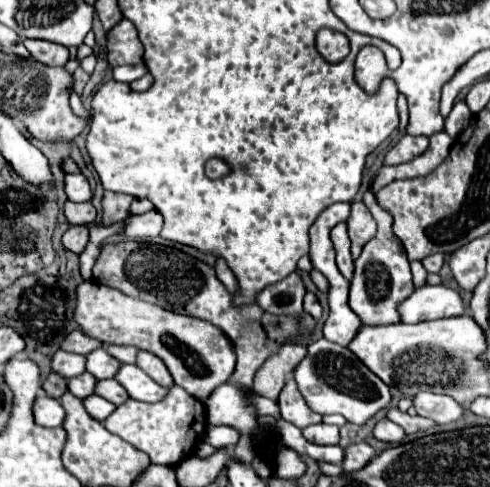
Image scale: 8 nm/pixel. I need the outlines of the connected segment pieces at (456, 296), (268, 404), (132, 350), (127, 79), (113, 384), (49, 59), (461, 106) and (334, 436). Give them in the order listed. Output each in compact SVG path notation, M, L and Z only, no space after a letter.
M426 285L422 289L416 289L406 301L398 307L404 323L420 323L420 321L432 321L442 317L456 317L464 315L468 307L462 301L462 295L458 289L446 287L446 285Z
M254 395L252 397L254 405L256 405L257 416L271 415L276 420L281 419L278 403L272 401L272 399L266 399L266 397L260 397L260 395Z
M108 345L106 351L114 355L122 363L134 363L136 361L136 347L118 347L118 345Z
M144 63L138 65L124 65L124 67L113 68L113 79L124 83L132 83L138 77L144 77L148 73L148 67Z
M104 379L104 381L98 381L96 393L102 395L104 399L108 399L108 401L114 403L114 405L120 405L120 403L124 403L124 401L130 399L130 397L126 395L126 391L122 389L122 385L118 385L116 379Z
M24 39L24 45L26 45L26 49L30 51L30 55L36 61L40 61L40 63L44 63L48 67L54 67L54 65L64 67L66 61L68 61L68 57L70 57L68 49L62 47L62 45L58 45L58 43L38 41L38 39Z
M460 101L460 103L456 103L454 107L452 107L452 111L450 111L450 115L446 117L446 123L444 123L444 131L452 137L452 139L456 139L466 127L468 127L468 123L470 123L470 119L472 119L472 113L470 113L470 109L466 107L466 103L464 101Z
M326 423L304 427L302 435L310 443L318 443L318 445L338 445L338 439L340 439L338 427L336 425L326 425Z

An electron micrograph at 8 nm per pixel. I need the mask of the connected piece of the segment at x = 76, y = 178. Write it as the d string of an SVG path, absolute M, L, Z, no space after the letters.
M78 173L78 175L66 175L66 195L70 201L90 201L92 199L92 189L88 179Z

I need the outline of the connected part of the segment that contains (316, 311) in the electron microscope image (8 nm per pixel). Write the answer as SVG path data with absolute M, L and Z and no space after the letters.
M306 293L306 297L304 297L304 309L306 309L314 319L320 319L320 315L322 315L322 305L318 303L318 299L316 299L314 293Z

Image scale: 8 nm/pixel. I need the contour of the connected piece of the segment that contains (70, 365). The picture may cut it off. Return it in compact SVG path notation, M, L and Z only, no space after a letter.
M56 351L52 359L52 371L70 377L82 375L86 371L86 357L76 355L76 353L66 353L66 351Z

